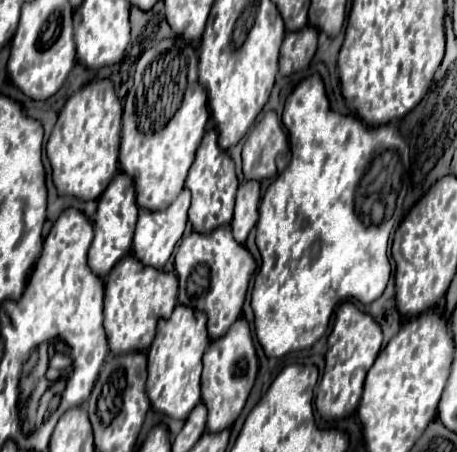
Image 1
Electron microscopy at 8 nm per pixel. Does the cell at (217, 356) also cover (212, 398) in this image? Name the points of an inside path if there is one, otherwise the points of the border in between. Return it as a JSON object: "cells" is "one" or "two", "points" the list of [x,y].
{"cells":"one","points":[[211,376]]}

